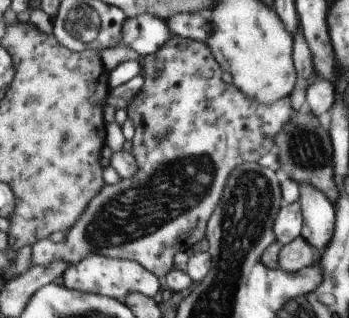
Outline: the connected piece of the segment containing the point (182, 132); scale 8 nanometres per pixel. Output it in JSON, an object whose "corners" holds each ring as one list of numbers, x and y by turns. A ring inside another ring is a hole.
{"corners":[[175,36,154,55,141,58,146,86,127,105,128,117,134,124,133,155,138,171,132,179,105,185,92,200,83,216,69,230,64,241,53,243,41,239,32,245,32,267,68,261,70,266,97,254,114,259,136,261,163,279,175,268,174,257,187,252,207,238,208,219,220,201,230,171,246,162,257,162,275,148,275,137,291,121,293,113,288,97,276,104,259,103,220,79,220,67,212,58,206,42]]}

